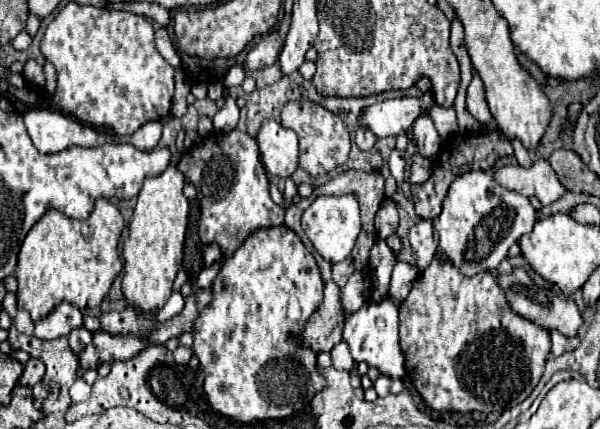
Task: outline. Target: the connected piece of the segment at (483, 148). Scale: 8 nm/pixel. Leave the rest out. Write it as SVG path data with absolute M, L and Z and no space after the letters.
M493 132L493 134L453 134L453 138L449 136L441 146L439 156L435 158L431 178L425 184L411 184L411 194L415 200L417 216L421 216L422 219L433 220L437 214L441 213L447 190L457 176L461 176L467 170L489 170L501 156L513 156L513 148L509 146L509 140L501 132Z

